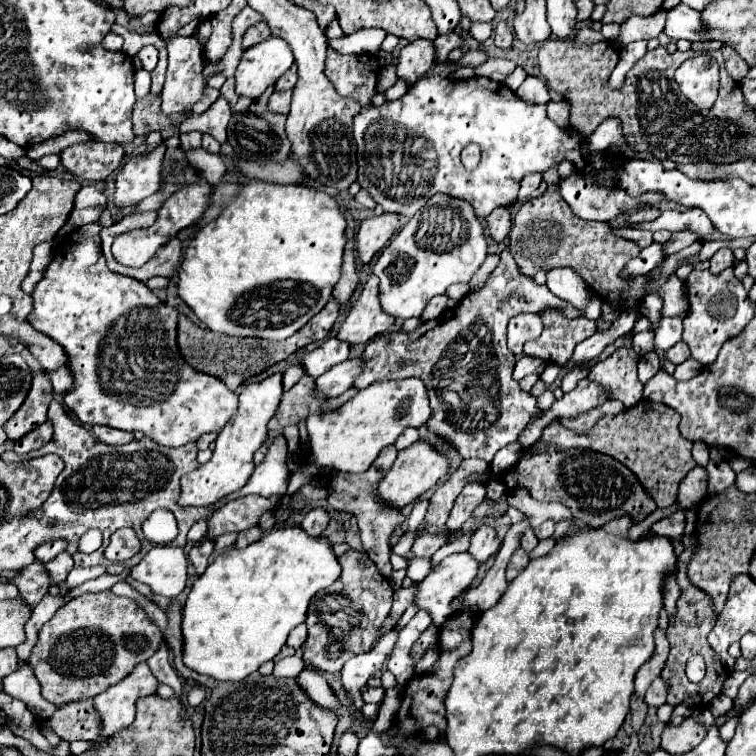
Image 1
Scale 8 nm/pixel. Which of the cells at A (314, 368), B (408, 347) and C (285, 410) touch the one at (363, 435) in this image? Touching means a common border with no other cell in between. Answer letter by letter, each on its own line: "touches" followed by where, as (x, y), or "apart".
A: apart
B: touches (403, 379)
C: touches (312, 413)

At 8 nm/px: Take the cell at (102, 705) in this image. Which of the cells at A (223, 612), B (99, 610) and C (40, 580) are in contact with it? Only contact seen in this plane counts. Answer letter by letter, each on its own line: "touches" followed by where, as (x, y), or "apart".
A: apart
B: touches (119, 681)
C: apart

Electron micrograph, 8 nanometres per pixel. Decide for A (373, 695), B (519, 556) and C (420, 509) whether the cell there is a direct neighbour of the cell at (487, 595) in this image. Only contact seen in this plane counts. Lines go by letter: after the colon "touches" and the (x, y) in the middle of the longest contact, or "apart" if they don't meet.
A: apart
B: touches (508, 562)
C: apart

